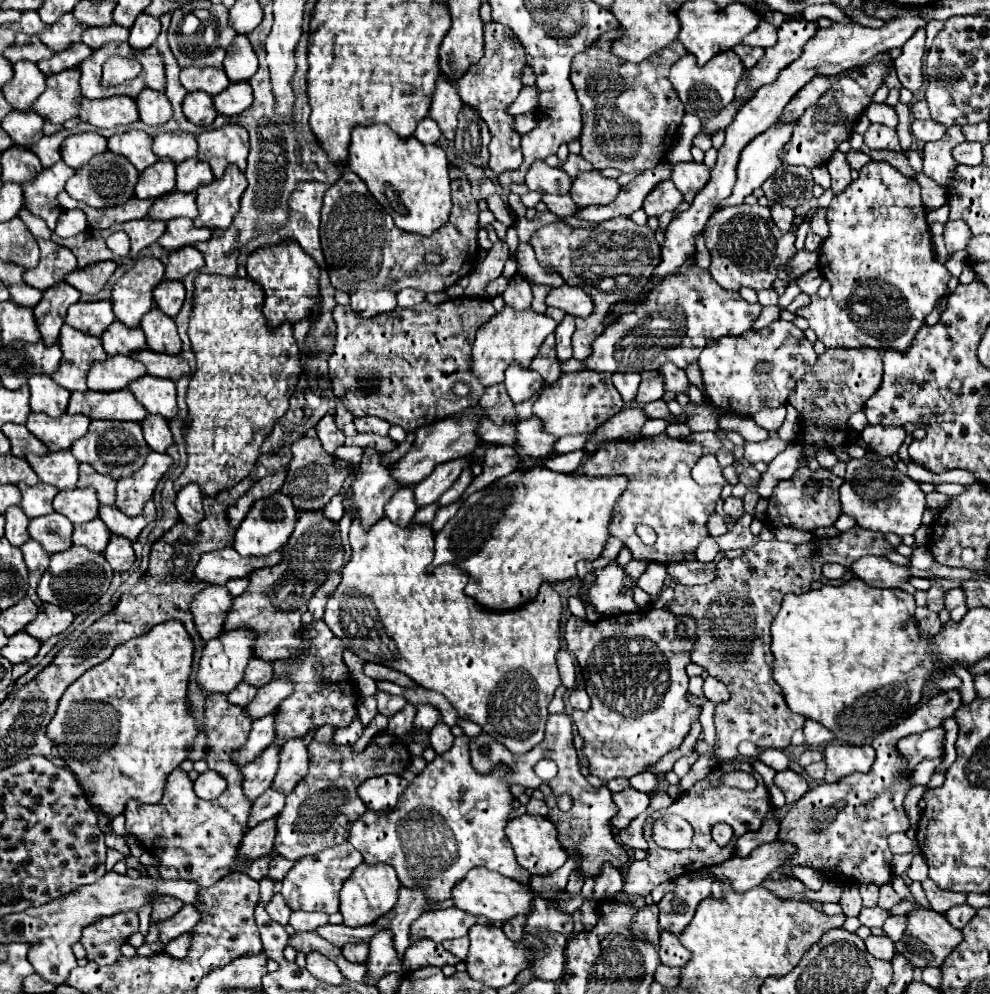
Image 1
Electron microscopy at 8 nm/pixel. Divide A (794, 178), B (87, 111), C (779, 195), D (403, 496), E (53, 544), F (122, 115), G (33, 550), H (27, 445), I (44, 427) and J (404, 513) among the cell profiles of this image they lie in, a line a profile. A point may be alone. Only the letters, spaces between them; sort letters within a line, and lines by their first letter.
A C
B F
D J
E
G
H
I

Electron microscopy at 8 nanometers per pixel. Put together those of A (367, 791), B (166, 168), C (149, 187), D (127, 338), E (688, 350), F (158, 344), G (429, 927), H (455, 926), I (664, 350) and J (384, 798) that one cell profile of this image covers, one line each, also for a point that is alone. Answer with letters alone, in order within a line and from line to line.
A J
B C
D
E I
F
G H

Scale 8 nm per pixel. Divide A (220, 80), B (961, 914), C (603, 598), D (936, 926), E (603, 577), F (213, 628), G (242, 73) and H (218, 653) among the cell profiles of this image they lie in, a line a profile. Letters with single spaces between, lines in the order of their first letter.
A
B
C E
D
F
G
H

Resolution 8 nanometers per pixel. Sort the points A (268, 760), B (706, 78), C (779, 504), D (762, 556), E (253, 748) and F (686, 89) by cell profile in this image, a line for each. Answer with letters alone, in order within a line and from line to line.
A
B F
C
D
E

